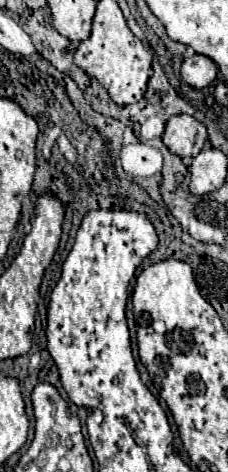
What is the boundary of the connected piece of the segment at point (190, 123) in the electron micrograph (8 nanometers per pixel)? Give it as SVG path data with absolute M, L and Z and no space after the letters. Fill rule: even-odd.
M191 114L171 116L165 124L163 144L177 156L197 156L207 142L207 128Z

